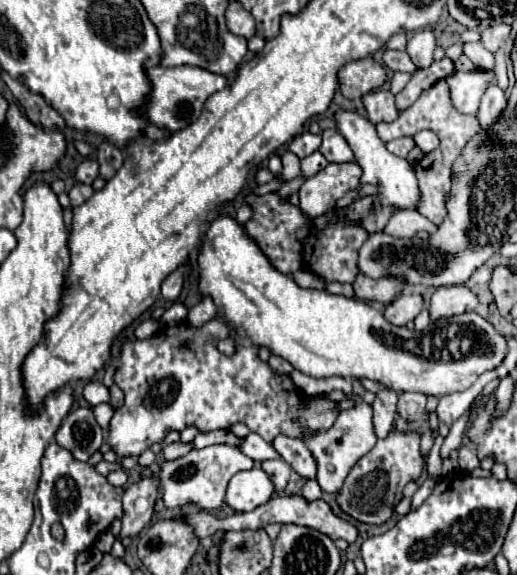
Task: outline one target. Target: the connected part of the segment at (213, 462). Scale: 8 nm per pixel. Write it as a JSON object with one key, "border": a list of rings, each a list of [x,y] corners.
{"border":[[[215,444],[207,448],[193,448],[189,454],[175,458],[175,460],[163,460],[159,466],[159,486],[163,490],[163,504],[167,508],[181,508],[185,504],[195,504],[201,510],[219,510],[225,502],[225,488],[233,474],[245,468],[253,468],[255,462],[245,456],[239,446],[229,444]]]}

